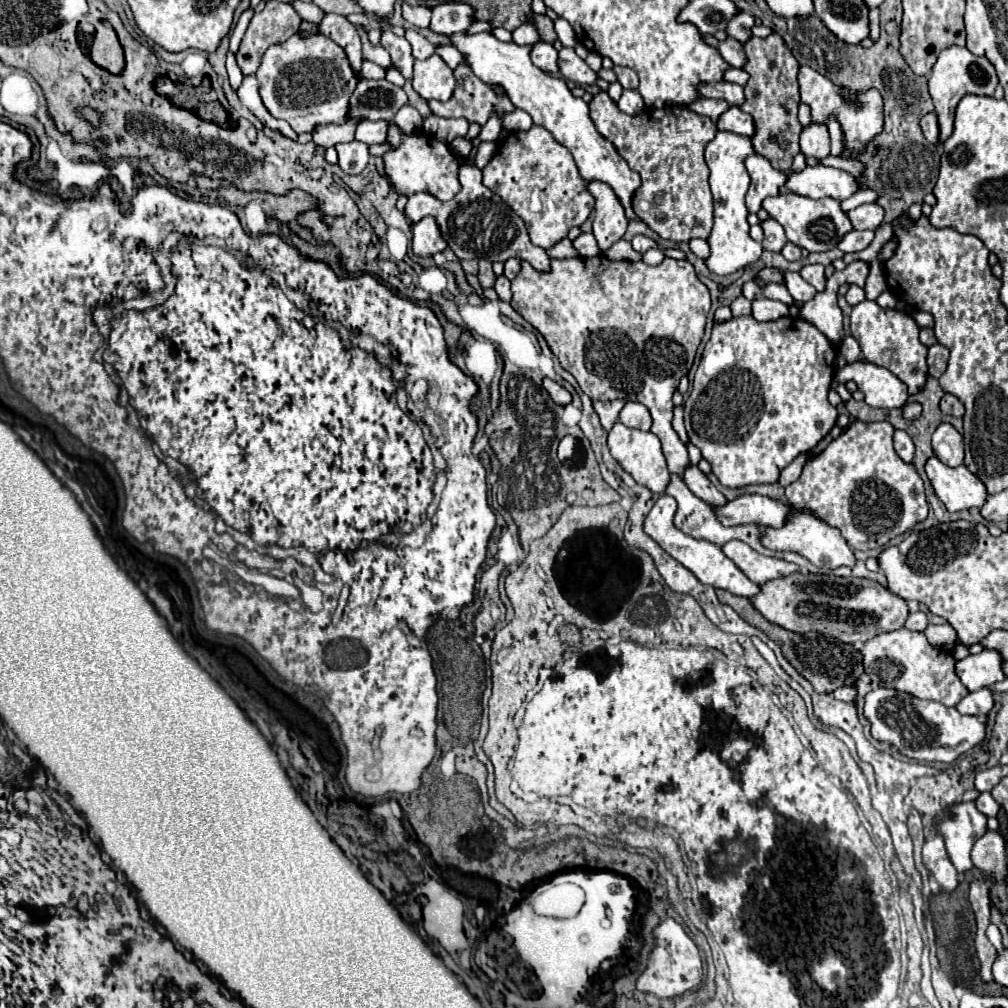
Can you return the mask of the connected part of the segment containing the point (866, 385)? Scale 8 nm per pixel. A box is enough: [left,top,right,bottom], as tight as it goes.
[836,361,908,407]

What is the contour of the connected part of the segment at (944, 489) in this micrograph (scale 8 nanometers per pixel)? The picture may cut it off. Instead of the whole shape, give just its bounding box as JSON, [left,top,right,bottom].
[924,457,986,511]

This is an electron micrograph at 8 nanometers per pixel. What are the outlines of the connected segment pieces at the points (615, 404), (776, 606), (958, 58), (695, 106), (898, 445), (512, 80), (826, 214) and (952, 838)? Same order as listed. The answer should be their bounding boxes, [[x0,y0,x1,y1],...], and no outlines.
[[592,399,626,431],[750,573,908,643],[928,47,998,143],[682,99,730,123],[894,433,914,463],[450,31,640,219],[762,193,852,251],[936,801,986,873]]

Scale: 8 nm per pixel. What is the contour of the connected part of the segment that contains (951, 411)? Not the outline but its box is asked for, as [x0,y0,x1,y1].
[940,393,964,417]

